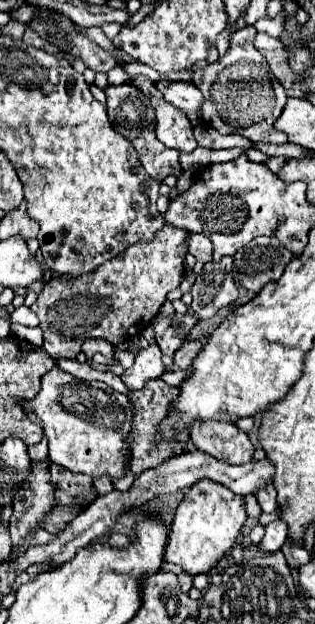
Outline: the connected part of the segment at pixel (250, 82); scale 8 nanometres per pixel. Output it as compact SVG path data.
M252 25L242 27L240 31L236 31L236 35L232 35L232 43L224 57L220 57L214 65L208 65L206 69L194 71L192 81L204 95L202 117L206 125L224 135L240 133L256 143L286 143L286 135L274 129L274 121L284 109L288 95L270 73L264 55L254 47L254 37L256 29Z

